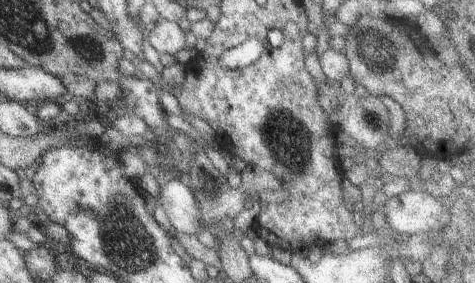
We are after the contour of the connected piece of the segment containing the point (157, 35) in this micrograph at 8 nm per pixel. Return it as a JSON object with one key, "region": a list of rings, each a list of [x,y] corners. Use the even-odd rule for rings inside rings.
{"region":[[[159,20],[153,29],[148,33],[144,32],[149,45],[160,53],[169,53],[175,55],[177,51],[181,51],[185,46],[184,32],[177,26],[176,22],[169,20]]]}

